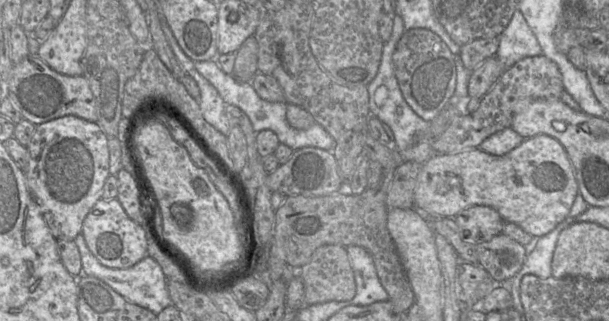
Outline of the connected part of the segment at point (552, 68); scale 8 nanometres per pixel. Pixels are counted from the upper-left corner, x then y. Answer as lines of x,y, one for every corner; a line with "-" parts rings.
544,55
525,57
510,68
504,70
492,88
481,98
479,107
472,113
462,113
455,118
445,131
432,142
432,149
437,154
453,154
467,149
477,148
494,133
511,127
515,105
522,99
558,100
564,91
562,75
557,64

